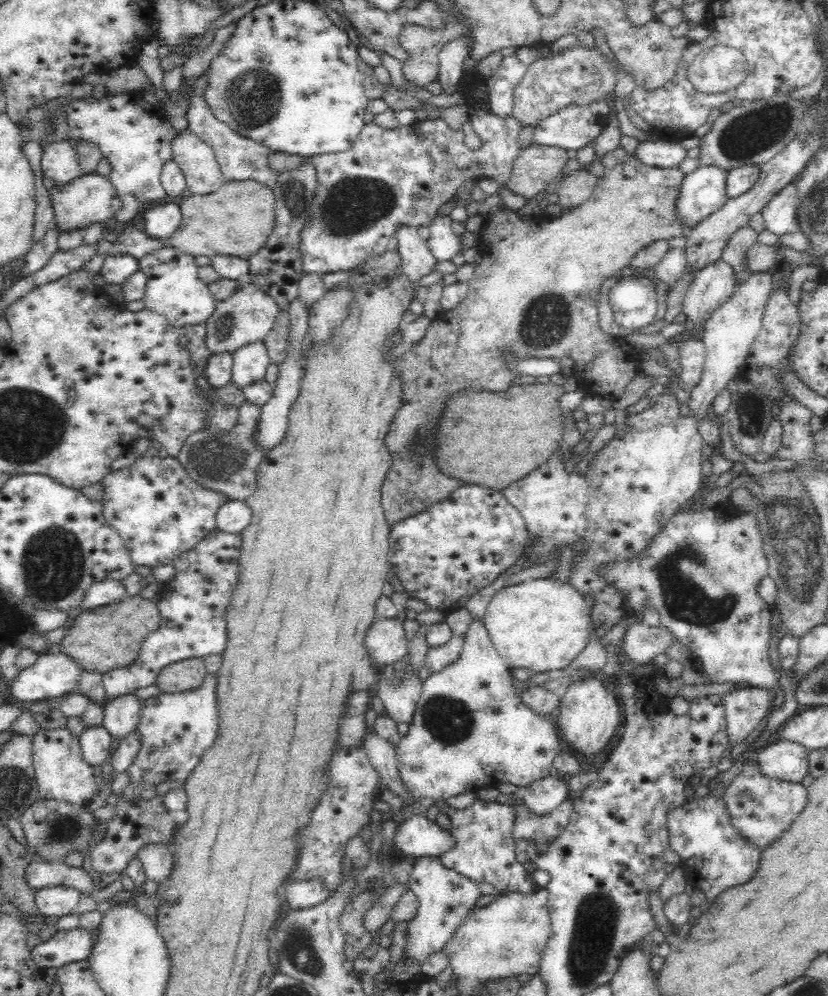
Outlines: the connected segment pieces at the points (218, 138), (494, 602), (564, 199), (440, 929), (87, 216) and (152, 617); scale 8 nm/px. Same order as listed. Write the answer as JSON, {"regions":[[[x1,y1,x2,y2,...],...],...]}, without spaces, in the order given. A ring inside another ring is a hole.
{"regions":[[[207,72,200,75,195,82,195,94,190,99,190,106,188,106,185,114,189,130,194,132,194,135,202,140,204,144,208,144,208,147,212,148,221,173,224,175,225,182,253,180,264,186,272,186,277,182,277,178,281,172,270,165,270,148,267,148,260,142,256,142,252,138,235,132,232,128,224,124,224,122,220,122,210,112,206,101,204,101,204,92,209,84,210,78]],[[552,576,512,584,512,586,503,587,492,596,485,612,484,627,498,654,511,668,521,666,531,670,533,674,563,669,582,652,590,636,593,635,590,629,591,611,582,597,583,594,574,589,571,584,562,583]],[[581,168,564,176,556,191,560,197,559,205,572,210,582,202,586,202,588,198,591,198,598,180,596,174]],[[417,857,409,874,409,888,418,897,418,910,409,922,404,957,416,959,420,965,431,952,442,950,454,929,469,915,472,903,480,895,478,883,446,868,439,857]],[[96,172,78,175,72,181,64,184,54,183,50,190,48,189,48,197,50,197,50,205,52,205,52,226,55,226,59,232,81,230,97,222,105,225,123,206,109,177]],[[127,595,119,602,84,610,59,642,59,652,78,662,83,670,104,675,109,670,125,667,135,658,145,636,160,624,156,601,139,595]]]}

